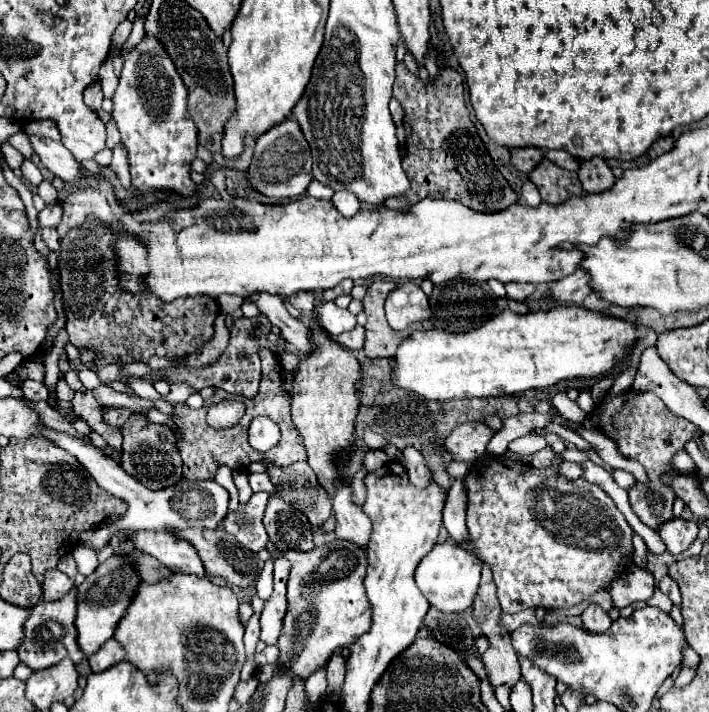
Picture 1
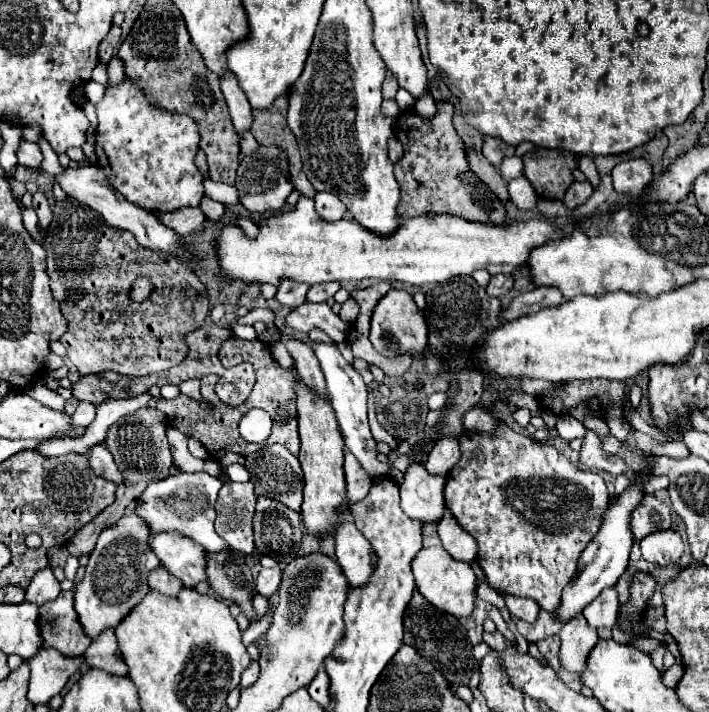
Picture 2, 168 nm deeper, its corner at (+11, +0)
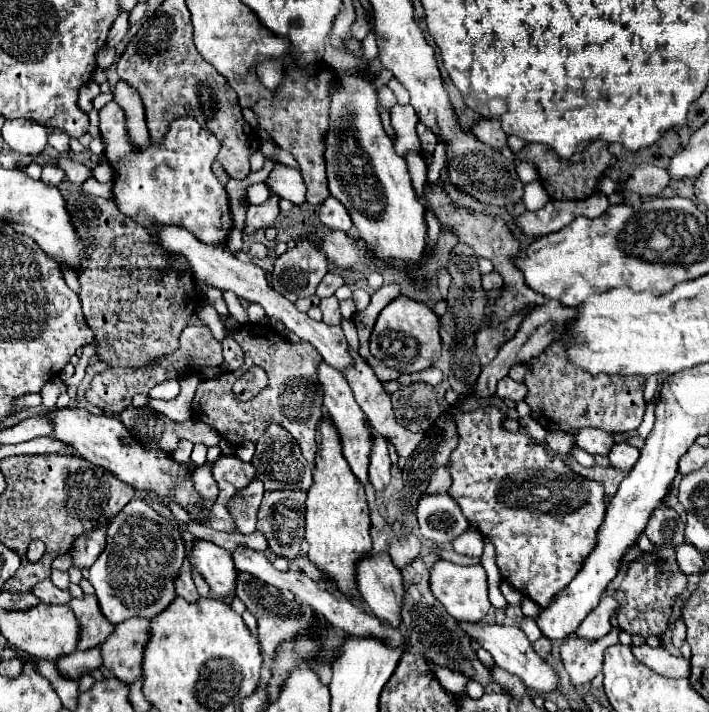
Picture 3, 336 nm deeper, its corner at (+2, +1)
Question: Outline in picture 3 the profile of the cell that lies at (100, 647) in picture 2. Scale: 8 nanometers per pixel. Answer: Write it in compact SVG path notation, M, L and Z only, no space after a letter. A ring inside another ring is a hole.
M127 619L101 645L103 665L121 681L133 683L141 677L143 649L149 641L149 619Z

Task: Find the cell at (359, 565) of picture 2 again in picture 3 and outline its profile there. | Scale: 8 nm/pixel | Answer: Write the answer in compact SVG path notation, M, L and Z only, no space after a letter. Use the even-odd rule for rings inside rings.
M387 553L369 555L357 563L359 591L375 617L391 627L401 627L403 607L403 579Z

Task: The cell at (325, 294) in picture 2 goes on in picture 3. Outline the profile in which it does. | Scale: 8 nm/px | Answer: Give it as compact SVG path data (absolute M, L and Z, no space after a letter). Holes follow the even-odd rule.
M327 273L327 275L323 277L323 281L319 283L319 287L317 287L317 295L319 295L319 297L331 297L341 285L343 285L343 277L341 277L341 275L337 275L337 273Z

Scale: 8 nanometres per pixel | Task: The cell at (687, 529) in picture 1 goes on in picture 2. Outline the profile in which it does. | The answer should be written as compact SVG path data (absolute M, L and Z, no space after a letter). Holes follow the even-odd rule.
M674 528L652 532L640 542L642 556L658 566L666 566L670 562L678 562L684 552L684 542Z

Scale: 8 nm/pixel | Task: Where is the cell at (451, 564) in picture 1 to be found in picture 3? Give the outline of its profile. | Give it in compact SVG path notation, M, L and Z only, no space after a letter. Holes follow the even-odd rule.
M437 559L433 569L431 569L431 579L429 579L429 585L431 585L431 591L433 595L445 605L445 609L449 611L451 617L455 617L457 621L465 619L469 623L479 623L491 603L487 599L487 583L485 583L485 571L481 565L469 565L469 567L463 567L463 565L455 565L451 561L443 561L443 559Z

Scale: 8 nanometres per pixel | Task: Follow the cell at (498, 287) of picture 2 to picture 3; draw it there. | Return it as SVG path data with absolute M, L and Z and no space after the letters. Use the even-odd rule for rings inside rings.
M491 271L487 275L481 275L481 285L483 285L485 291L501 289L501 275L497 275L497 271Z

